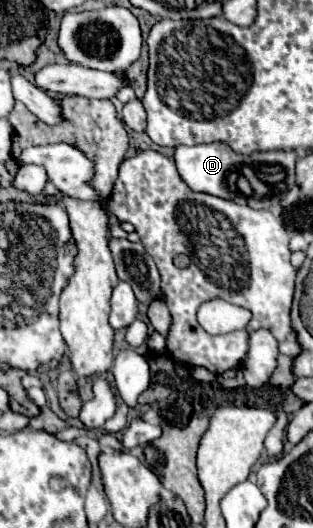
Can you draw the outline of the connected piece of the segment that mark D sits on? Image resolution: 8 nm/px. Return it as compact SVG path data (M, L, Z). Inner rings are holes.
M224 142L178 146L174 152L176 168L192 190L208 192L252 208L272 208L282 202L288 190L296 184L296 158L296 150L272 150L244 156L236 154L230 146L224 146Z

